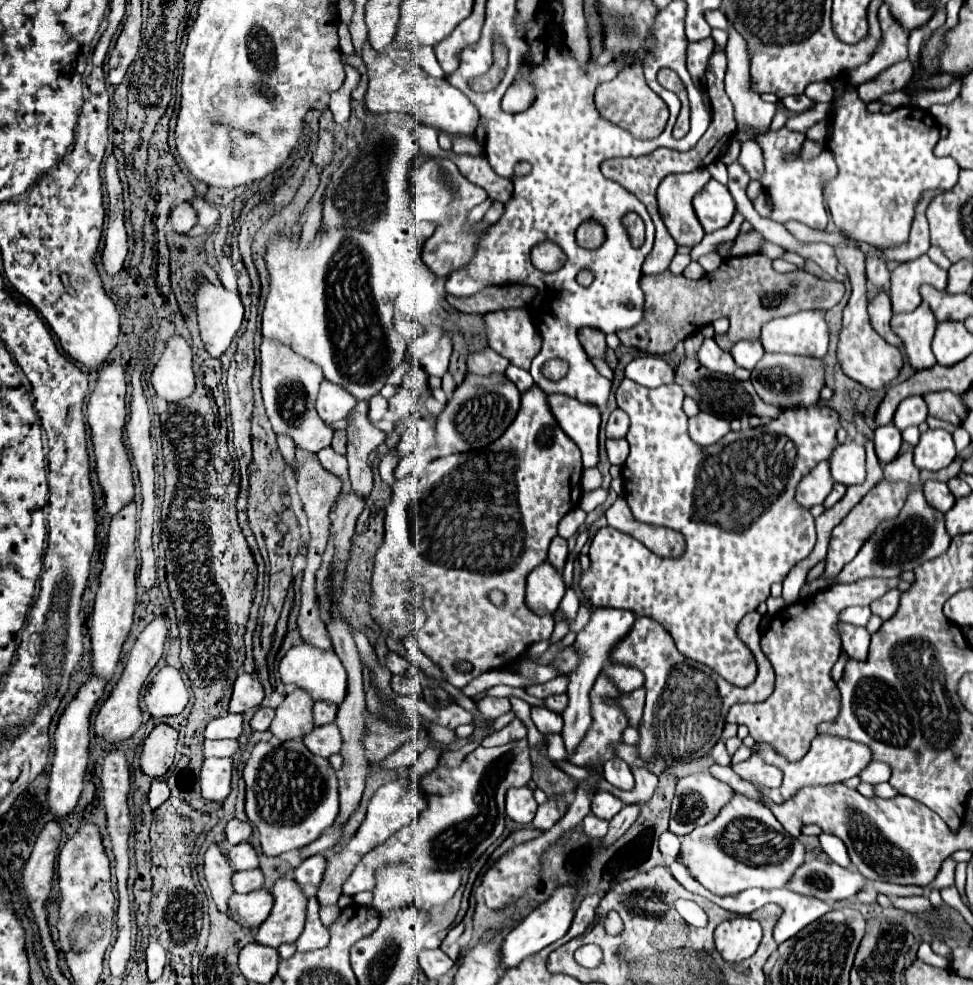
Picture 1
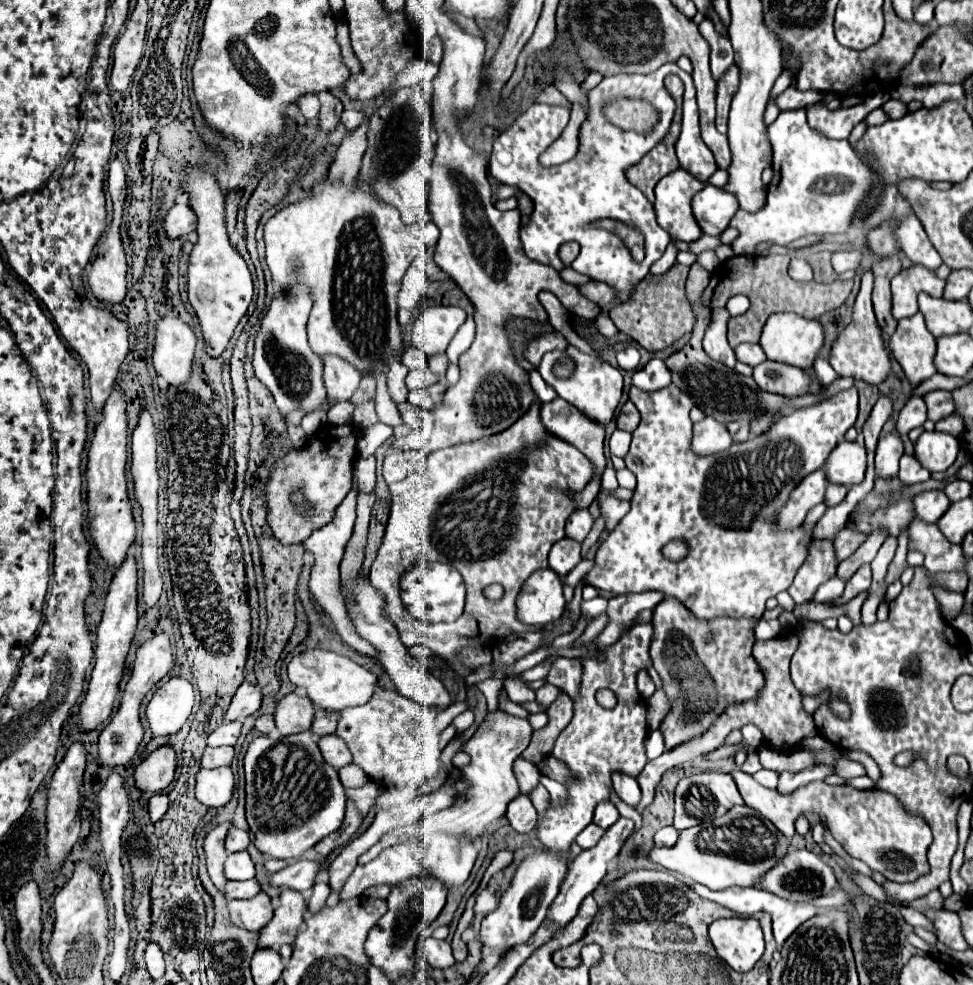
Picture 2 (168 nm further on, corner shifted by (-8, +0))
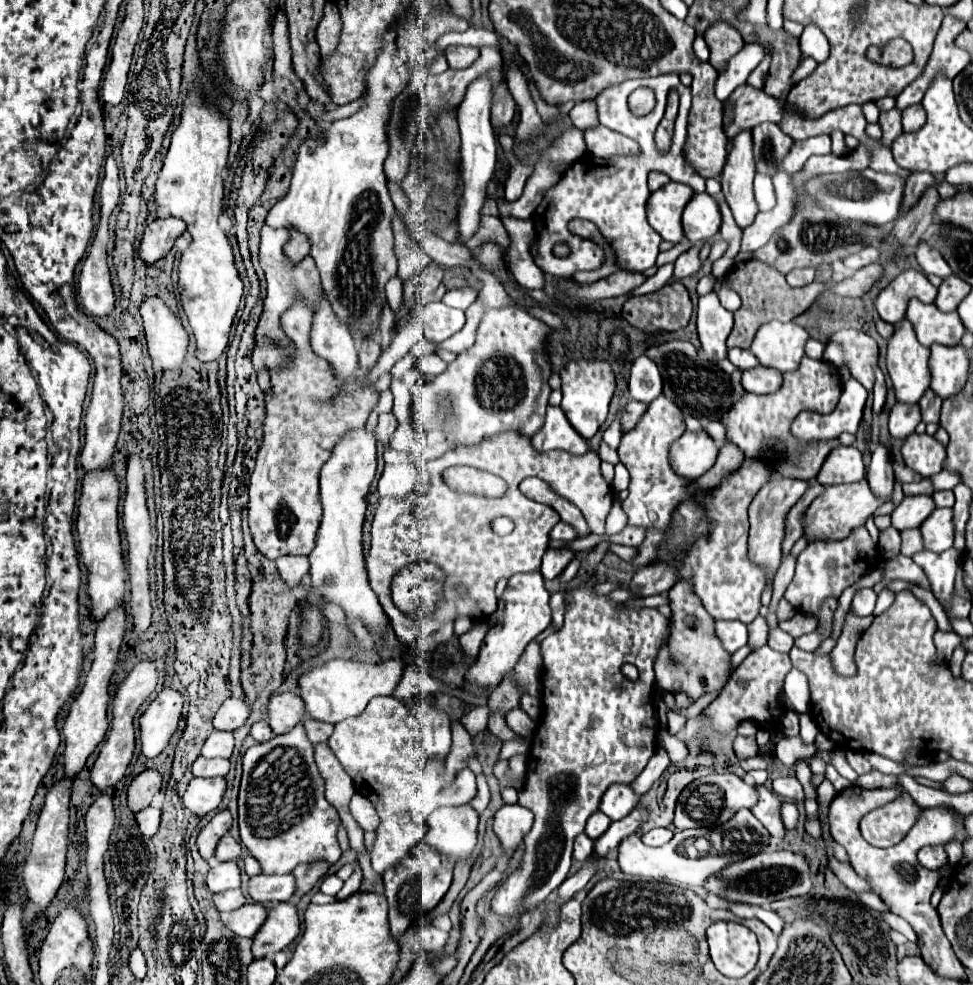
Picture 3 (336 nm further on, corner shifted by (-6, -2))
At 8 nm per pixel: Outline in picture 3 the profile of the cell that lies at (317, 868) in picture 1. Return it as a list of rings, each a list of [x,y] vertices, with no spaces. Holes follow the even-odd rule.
[[[256,875],[248,881],[248,895],[256,903],[282,903],[294,895],[292,875]]]

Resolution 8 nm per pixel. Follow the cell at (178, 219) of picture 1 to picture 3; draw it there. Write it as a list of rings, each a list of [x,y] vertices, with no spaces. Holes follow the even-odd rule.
[[[176,217],[166,219],[154,219],[142,237],[142,243],[138,247],[138,255],[144,265],[152,265],[166,257],[174,245],[174,241],[186,231],[186,223]]]

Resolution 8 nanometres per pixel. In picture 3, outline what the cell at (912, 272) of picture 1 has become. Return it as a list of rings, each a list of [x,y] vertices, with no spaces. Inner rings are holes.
[[[902,271],[894,281],[890,281],[874,301],[874,311],[886,323],[900,323],[906,313],[906,305],[912,297],[918,297],[922,303],[932,303],[938,289],[926,279],[922,271]]]

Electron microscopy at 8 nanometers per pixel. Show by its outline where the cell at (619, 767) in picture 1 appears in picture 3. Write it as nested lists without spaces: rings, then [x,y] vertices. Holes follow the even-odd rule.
[[[612,785],[600,803],[600,811],[608,815],[612,821],[626,817],[638,805],[638,795],[630,789],[630,785]]]

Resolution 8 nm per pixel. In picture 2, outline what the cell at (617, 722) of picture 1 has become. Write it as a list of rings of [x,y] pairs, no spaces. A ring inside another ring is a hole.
[[[638,623],[616,643],[616,647],[610,647],[604,651],[604,661],[596,661],[590,657],[584,657],[584,679],[580,687],[580,701],[574,703],[574,719],[570,725],[560,733],[556,739],[556,745],[550,755],[562,759],[568,763],[568,767],[578,775],[580,781],[574,781],[568,785],[568,801],[556,809],[548,809],[538,825],[538,839],[544,843],[544,851],[526,857],[514,879],[510,889],[500,897],[500,905],[496,911],[484,917],[482,929],[480,929],[480,943],[482,949],[492,951],[489,957],[483,960],[492,960],[496,966],[502,955],[510,951],[516,945],[526,943],[534,931],[542,925],[546,919],[546,911],[552,903],[552,899],[558,895],[560,883],[568,871],[566,865],[566,853],[570,843],[576,839],[576,835],[592,823],[594,809],[600,801],[606,801],[610,797],[610,773],[622,771],[632,777],[638,777],[640,771],[646,765],[646,751],[644,751],[644,739],[646,739],[646,701],[636,689],[636,673],[640,669],[650,667],[650,655],[648,655],[648,643],[652,637],[652,625],[650,623]],[[608,687],[616,693],[616,707],[604,709],[596,703],[596,691]]]

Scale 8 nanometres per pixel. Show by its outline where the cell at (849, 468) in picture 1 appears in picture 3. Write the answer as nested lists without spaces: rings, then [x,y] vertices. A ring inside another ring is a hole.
[[[844,445],[832,449],[816,479],[820,485],[862,481],[864,479],[862,453],[856,447],[844,447]]]

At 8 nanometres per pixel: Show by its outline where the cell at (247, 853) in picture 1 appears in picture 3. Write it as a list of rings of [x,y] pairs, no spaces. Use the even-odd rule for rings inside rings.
[[[226,861],[226,863],[216,863],[206,877],[206,885],[212,893],[228,891],[240,887],[240,869],[236,861]]]

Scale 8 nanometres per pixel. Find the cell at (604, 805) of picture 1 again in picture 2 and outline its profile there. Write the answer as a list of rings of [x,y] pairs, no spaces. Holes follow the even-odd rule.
[[[602,801],[602,803],[598,803],[598,807],[596,807],[596,811],[594,811],[594,823],[596,823],[596,825],[608,829],[608,827],[612,827],[618,819],[620,819],[620,813],[618,813],[618,809],[616,809],[616,805],[614,805],[612,801]]]

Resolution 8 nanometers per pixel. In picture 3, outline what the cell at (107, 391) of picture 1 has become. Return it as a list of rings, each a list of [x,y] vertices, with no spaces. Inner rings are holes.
[[[112,469],[86,473],[76,517],[78,553],[88,571],[88,595],[92,599],[90,619],[100,623],[112,609],[122,605],[124,599],[124,559],[118,531],[118,481]]]

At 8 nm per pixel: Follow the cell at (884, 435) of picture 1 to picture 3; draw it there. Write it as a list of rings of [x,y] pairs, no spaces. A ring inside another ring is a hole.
[[[878,445],[872,453],[872,461],[868,465],[866,481],[872,489],[872,493],[880,499],[886,499],[892,495],[892,483],[894,483],[894,473],[890,465],[890,453],[884,445]]]

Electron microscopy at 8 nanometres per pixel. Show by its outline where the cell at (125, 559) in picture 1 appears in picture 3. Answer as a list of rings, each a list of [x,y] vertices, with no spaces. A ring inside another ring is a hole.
[[[122,605],[118,609],[114,609],[114,613],[106,615],[106,619],[102,623],[98,623],[92,667],[86,673],[84,687],[80,689],[80,695],[76,695],[76,699],[72,701],[70,713],[62,727],[64,743],[66,743],[66,749],[64,749],[64,777],[66,779],[76,779],[76,775],[84,769],[88,757],[94,753],[94,749],[98,747],[98,743],[104,739],[104,735],[108,731],[108,719],[106,719],[108,683],[114,673],[114,665],[116,665],[118,651],[120,651],[120,645],[124,639],[124,631],[126,631],[126,613],[124,613]]]

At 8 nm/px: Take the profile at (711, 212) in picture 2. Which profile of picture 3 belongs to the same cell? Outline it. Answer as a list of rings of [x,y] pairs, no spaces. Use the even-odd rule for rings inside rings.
[[[698,193],[692,197],[692,201],[686,205],[682,213],[684,237],[690,243],[710,239],[718,233],[720,221],[722,217],[718,211],[718,203],[708,193]]]

